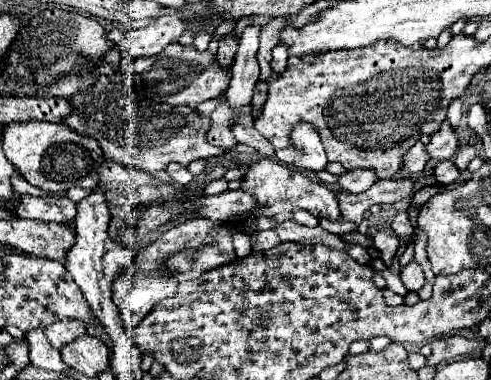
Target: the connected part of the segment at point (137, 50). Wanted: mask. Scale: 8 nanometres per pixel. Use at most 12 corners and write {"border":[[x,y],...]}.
{"border":[[161,16],[125,32],[119,50],[135,58],[159,54],[177,42],[187,24]]}

